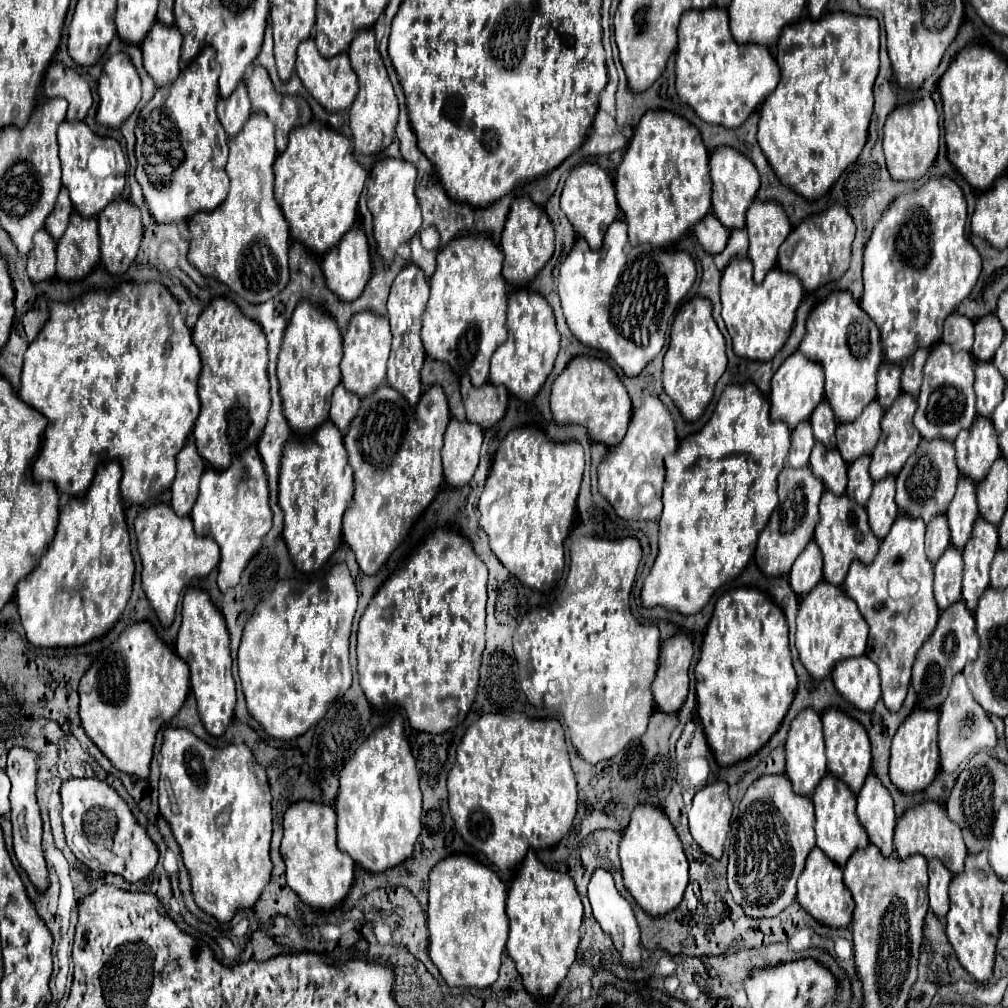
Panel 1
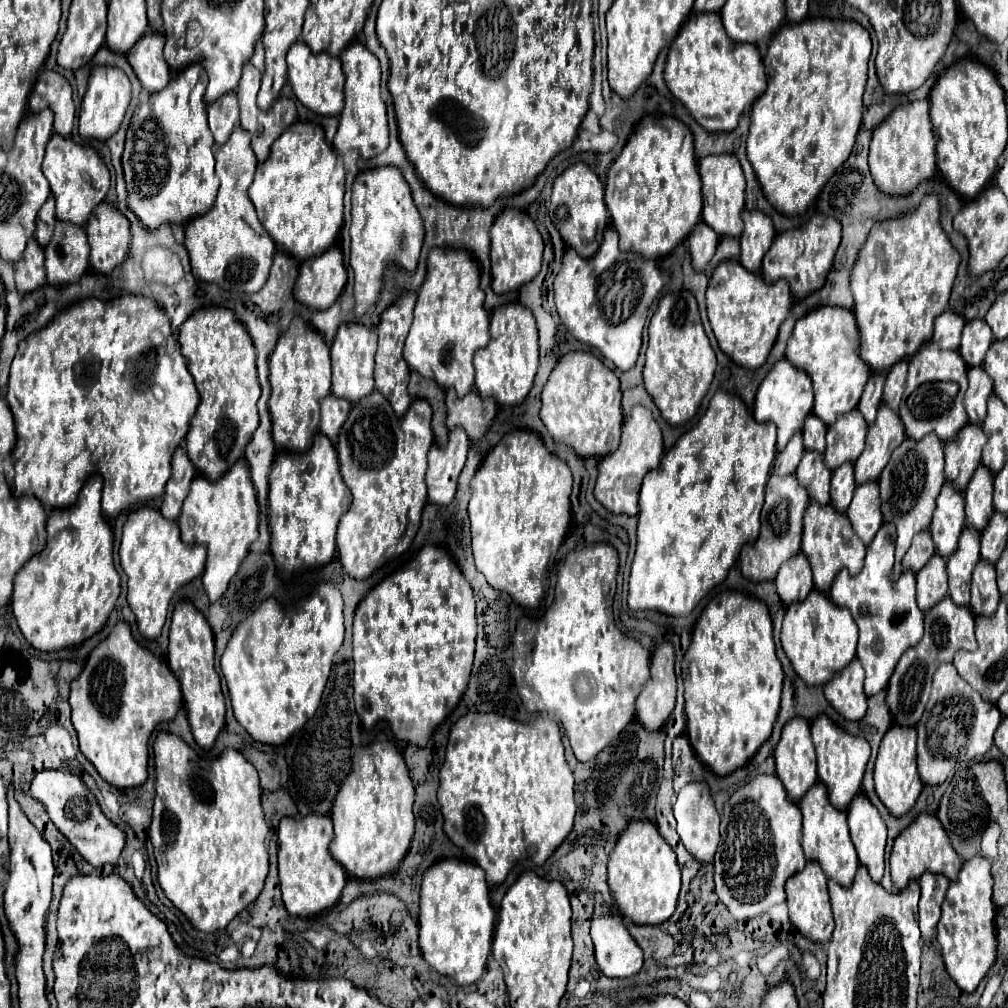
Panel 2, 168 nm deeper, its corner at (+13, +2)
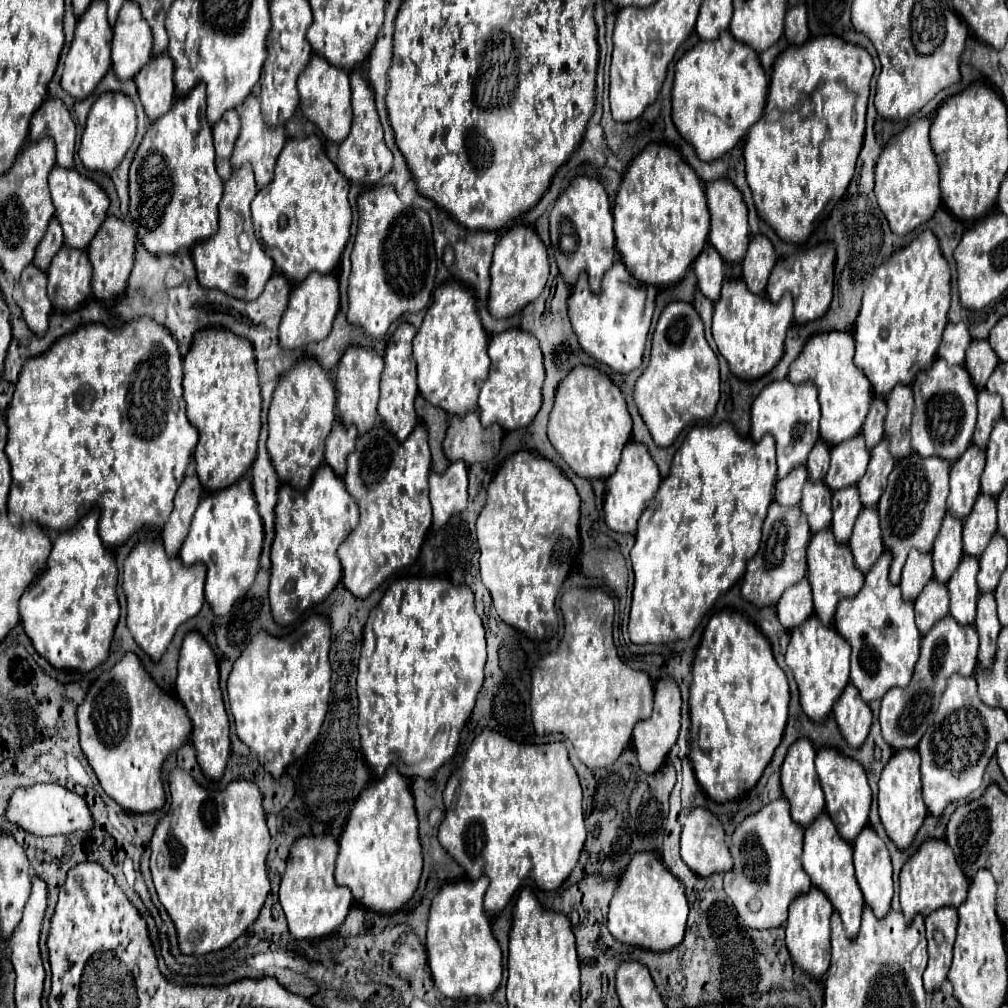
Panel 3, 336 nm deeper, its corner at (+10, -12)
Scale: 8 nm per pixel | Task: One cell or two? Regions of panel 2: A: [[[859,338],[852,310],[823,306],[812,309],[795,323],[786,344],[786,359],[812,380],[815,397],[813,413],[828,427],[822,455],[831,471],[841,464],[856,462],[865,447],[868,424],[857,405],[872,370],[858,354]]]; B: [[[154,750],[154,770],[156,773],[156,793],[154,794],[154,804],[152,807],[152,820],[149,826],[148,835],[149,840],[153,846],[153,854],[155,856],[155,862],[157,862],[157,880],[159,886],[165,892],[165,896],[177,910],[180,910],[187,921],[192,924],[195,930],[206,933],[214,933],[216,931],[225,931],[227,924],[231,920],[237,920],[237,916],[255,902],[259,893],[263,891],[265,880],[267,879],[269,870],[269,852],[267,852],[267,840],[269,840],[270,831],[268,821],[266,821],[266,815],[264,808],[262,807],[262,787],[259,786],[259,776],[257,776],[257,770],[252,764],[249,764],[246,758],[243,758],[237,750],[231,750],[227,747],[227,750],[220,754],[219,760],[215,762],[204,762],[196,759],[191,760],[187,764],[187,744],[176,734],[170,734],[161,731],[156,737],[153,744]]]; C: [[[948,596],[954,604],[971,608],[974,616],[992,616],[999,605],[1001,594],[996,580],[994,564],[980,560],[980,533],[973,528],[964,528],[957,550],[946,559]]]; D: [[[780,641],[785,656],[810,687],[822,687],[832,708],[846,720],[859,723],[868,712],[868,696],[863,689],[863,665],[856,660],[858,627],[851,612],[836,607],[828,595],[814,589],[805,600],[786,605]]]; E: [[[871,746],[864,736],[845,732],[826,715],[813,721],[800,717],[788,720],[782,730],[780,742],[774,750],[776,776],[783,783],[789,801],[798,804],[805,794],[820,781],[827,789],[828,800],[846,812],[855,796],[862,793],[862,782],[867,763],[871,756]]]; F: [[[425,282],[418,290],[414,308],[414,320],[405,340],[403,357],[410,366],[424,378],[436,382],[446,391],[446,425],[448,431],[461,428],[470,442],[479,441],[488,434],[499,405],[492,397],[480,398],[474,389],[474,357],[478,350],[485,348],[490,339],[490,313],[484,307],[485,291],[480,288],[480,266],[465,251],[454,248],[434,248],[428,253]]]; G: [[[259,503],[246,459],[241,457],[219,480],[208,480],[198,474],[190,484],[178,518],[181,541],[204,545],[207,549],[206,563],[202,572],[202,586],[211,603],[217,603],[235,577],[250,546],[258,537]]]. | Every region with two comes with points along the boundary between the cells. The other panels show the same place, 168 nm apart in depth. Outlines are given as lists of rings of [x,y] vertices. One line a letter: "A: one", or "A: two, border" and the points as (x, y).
A: two, border (856, 409), (842, 414), (827, 426)
B: one
C: two, border (980, 560), (974, 566), (971, 573), (969, 585), (970, 606)
D: two, border (855, 659), (838, 672), (822, 687)
E: two, border (810, 721), (809, 731), (815, 753), (818, 780)
F: two, border (445, 390), (452, 387), (460, 396), (474, 390)
G: one

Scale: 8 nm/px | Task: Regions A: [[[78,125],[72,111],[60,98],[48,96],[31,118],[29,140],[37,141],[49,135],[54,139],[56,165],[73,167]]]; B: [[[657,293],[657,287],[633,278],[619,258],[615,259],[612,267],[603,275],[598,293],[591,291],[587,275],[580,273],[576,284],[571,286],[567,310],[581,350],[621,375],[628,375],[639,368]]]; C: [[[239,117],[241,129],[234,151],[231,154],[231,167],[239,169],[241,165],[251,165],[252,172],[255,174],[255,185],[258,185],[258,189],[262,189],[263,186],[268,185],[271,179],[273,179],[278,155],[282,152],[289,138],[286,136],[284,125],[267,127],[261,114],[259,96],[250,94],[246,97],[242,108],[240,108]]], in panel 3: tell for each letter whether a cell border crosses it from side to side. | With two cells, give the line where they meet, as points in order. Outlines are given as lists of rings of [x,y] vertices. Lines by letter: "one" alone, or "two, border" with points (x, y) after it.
A: one
B: one
C: one

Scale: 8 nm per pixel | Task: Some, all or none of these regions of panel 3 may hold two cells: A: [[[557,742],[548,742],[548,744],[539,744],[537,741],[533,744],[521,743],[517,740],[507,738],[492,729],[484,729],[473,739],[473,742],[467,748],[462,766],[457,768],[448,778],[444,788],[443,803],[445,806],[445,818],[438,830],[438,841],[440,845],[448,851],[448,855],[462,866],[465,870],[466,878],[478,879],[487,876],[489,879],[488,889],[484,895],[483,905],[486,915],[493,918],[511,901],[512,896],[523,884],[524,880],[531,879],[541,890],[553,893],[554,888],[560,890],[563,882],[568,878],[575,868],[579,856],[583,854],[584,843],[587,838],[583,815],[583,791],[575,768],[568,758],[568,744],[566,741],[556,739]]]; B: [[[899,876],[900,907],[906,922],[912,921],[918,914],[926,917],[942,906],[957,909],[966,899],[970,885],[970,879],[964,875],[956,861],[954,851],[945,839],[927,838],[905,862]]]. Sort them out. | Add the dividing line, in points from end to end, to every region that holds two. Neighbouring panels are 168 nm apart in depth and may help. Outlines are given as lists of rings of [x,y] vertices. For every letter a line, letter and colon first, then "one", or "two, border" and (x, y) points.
A: one
B: one

